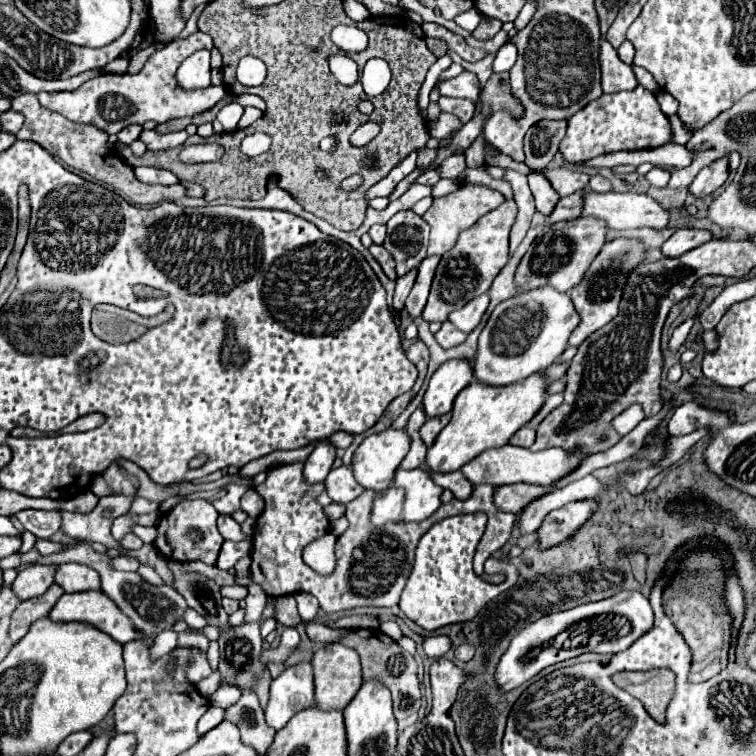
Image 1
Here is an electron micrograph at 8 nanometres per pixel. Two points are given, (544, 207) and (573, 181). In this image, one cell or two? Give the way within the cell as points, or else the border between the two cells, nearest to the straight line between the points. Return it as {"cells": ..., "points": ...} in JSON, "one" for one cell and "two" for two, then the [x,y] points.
{"cells":"two","points":[[542,170],[542,173],[545,175],[545,178],[548,180],[548,183],[551,183],[551,186],[557,191],[557,194],[559,194],[560,197]]}

